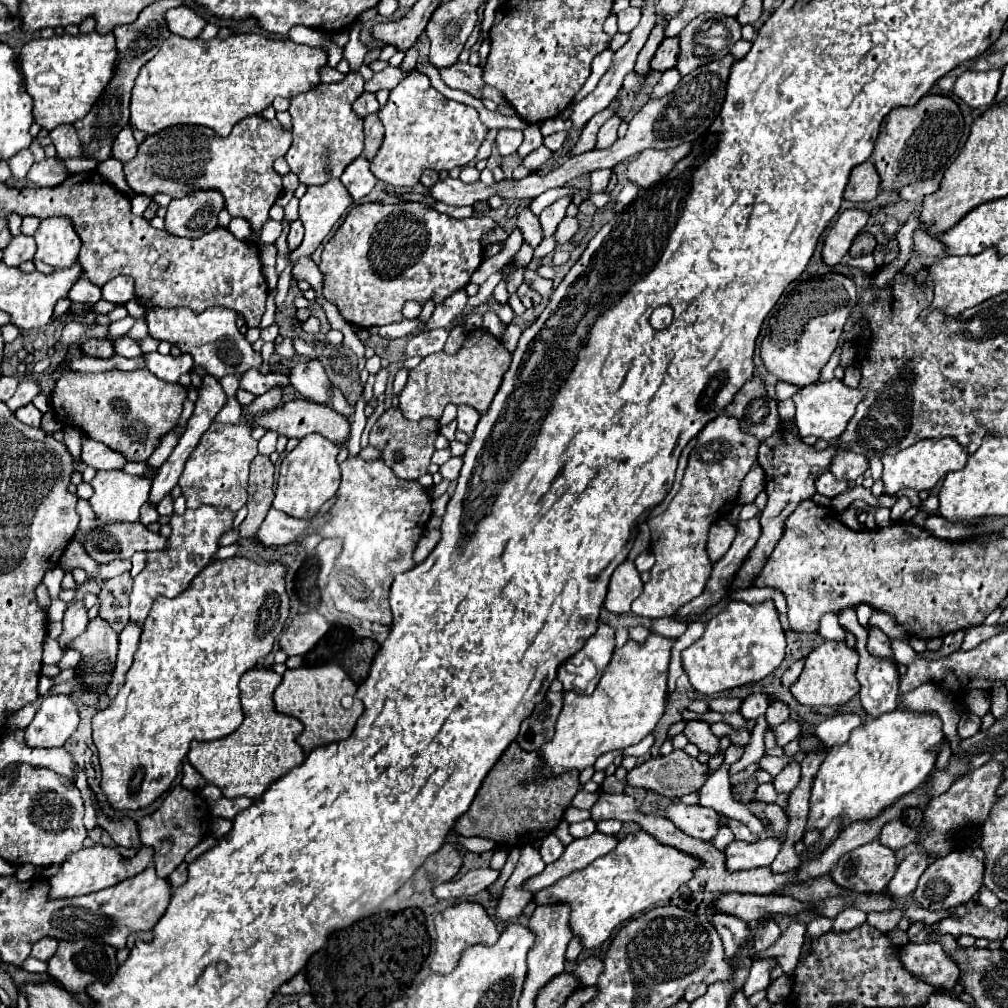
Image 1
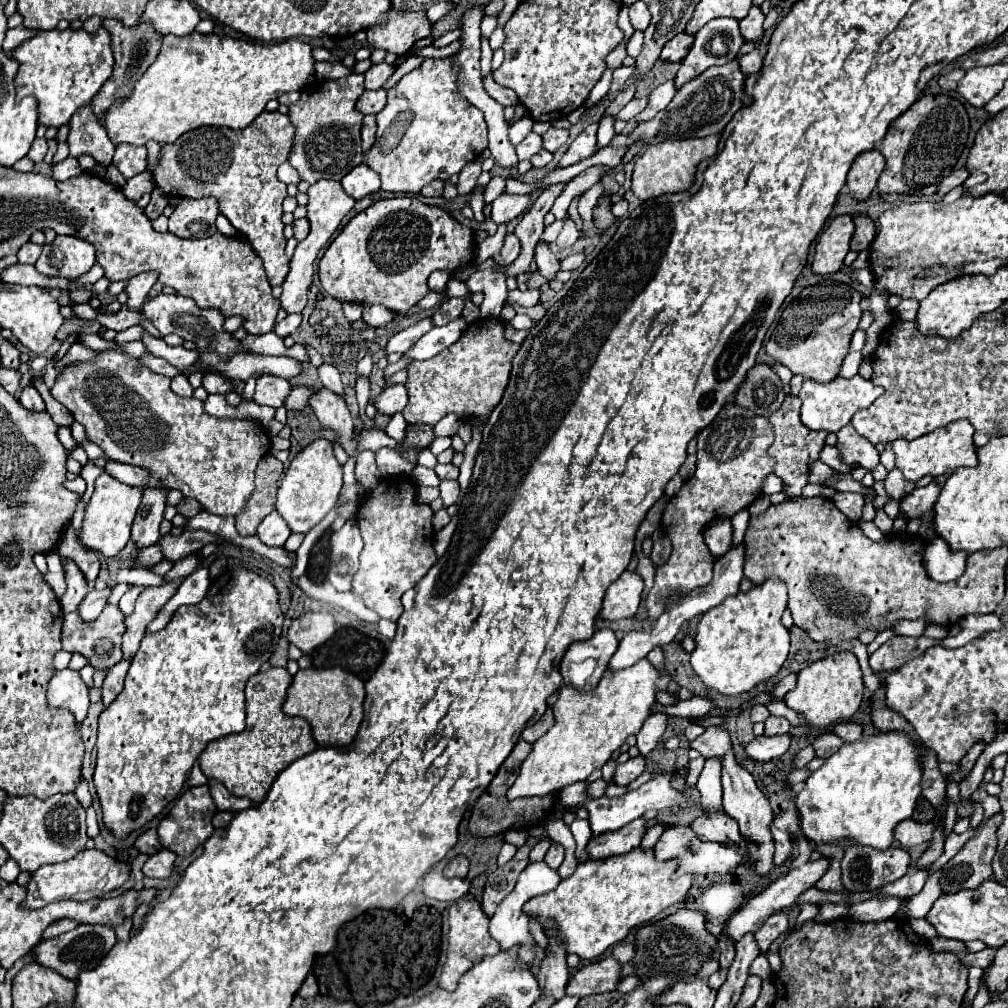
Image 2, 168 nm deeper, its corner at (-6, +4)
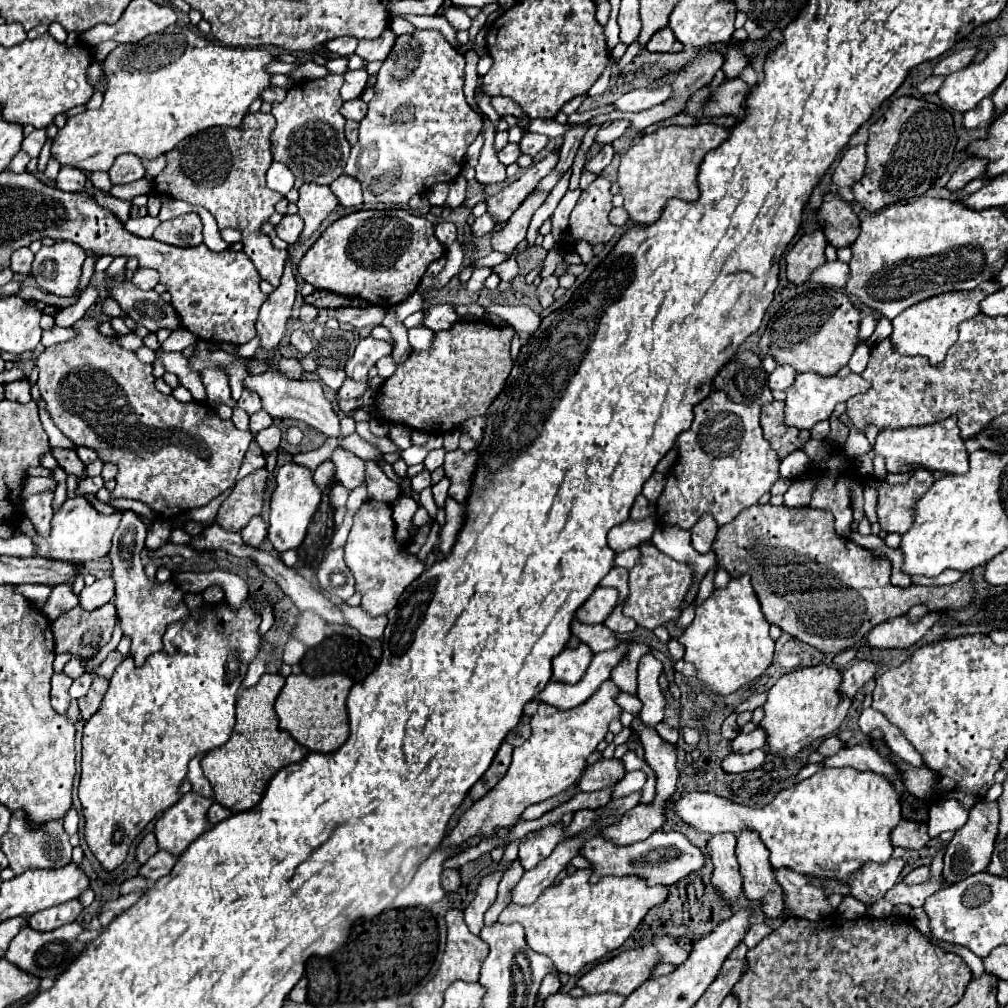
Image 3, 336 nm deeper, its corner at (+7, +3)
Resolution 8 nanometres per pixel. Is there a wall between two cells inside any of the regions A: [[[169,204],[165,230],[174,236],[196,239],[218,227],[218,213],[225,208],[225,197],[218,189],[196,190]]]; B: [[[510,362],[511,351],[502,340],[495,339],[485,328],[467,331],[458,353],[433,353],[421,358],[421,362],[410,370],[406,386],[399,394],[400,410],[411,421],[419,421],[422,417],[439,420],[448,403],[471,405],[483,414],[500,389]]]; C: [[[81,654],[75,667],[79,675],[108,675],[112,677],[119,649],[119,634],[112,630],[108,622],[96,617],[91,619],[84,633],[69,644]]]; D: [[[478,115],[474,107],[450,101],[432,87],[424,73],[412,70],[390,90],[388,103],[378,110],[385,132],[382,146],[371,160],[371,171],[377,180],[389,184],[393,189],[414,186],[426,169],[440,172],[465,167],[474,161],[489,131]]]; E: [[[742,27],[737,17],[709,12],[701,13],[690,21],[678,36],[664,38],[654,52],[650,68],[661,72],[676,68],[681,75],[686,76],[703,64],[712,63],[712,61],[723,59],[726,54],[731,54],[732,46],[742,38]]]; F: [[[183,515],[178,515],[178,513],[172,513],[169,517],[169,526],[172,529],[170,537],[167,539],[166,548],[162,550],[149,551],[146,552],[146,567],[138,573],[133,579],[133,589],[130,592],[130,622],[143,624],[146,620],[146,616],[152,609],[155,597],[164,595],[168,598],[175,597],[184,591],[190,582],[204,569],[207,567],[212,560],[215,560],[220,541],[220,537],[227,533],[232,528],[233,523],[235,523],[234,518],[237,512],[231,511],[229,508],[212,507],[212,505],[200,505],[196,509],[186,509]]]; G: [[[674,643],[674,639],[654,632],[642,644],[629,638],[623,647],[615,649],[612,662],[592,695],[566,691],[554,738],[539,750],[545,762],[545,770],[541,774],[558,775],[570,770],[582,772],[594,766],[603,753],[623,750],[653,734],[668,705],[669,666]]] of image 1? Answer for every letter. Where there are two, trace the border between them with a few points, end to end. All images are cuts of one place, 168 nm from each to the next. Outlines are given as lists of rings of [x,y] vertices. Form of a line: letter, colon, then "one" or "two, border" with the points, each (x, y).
A: one
B: one
C: one
D: one
E: two, border (678, 36), (679, 51), (675, 67)
F: one
G: one

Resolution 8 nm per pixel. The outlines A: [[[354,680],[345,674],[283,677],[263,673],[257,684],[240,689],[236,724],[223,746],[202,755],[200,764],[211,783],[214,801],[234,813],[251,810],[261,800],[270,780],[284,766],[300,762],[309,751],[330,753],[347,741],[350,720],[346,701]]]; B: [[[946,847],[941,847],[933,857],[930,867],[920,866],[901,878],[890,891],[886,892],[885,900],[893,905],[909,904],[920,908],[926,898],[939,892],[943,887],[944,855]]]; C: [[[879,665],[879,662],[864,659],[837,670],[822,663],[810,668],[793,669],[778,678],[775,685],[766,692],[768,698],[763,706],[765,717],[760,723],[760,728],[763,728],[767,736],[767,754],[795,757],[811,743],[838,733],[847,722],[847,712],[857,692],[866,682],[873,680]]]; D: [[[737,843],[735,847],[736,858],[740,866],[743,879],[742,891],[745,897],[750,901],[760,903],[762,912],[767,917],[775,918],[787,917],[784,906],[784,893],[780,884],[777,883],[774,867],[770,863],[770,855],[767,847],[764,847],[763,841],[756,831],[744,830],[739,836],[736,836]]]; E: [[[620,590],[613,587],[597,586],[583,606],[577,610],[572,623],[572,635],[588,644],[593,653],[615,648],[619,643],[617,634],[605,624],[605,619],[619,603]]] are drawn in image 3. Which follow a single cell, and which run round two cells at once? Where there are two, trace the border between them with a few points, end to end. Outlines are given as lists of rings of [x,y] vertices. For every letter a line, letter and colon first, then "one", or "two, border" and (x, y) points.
A: two, border (286, 678), (273, 702), (278, 725), (309, 750)
B: two, border (930, 867), (929, 876), (920, 883), (905, 884), (901, 880)
C: two, border (841, 670), (842, 681), (839, 685), (839, 691), (851, 701)
D: one
E: two, border (575, 619), (588, 624), (603, 623)

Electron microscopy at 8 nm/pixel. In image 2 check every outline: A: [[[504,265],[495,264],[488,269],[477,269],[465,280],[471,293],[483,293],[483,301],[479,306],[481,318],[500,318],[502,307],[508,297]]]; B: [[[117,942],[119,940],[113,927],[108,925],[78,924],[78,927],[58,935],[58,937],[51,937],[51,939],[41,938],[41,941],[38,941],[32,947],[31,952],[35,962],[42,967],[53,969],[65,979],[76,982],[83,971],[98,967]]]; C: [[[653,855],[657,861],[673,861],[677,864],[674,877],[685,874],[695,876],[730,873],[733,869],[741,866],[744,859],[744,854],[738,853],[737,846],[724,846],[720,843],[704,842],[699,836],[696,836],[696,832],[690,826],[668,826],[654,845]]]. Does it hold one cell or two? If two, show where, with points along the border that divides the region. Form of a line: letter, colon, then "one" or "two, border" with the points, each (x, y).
A: one
B: one
C: one

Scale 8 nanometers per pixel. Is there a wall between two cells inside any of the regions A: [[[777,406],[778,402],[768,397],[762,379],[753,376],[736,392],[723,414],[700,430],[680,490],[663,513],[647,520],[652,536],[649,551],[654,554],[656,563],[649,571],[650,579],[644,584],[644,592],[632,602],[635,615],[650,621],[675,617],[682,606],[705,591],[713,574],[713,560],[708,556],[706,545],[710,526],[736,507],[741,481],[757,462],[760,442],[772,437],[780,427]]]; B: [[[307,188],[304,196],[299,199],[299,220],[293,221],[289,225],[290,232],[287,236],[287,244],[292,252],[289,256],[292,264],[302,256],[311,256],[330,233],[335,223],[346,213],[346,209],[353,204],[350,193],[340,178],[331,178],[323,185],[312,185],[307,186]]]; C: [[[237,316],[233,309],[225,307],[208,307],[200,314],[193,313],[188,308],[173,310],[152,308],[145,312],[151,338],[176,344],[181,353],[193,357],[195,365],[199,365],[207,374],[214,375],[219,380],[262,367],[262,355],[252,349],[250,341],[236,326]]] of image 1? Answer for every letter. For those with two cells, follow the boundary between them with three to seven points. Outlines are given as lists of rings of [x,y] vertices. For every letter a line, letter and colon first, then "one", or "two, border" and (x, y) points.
A: two, border (723, 414), (732, 415), (738, 421), (739, 427), (744, 432), (751, 434), (759, 442)
B: two, border (299, 220), (304, 229), (303, 239), (291, 251)
C: one

